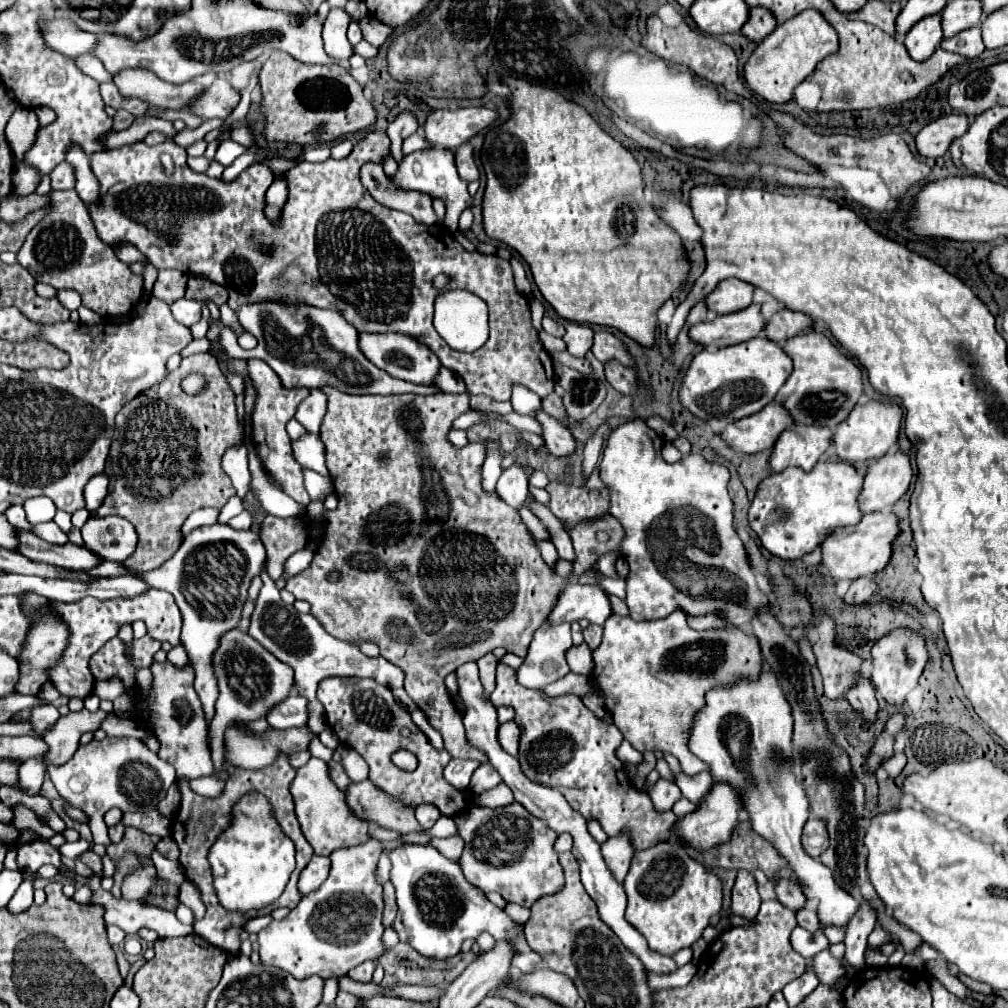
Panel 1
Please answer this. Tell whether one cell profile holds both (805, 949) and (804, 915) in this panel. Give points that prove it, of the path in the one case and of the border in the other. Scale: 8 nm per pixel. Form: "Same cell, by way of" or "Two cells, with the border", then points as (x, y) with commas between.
Two cells, with the border (798, 926), (802, 927), (803, 929), (806, 929), (807, 931), (810, 931), (811, 933), (816, 933), (817, 931), (822, 930)

